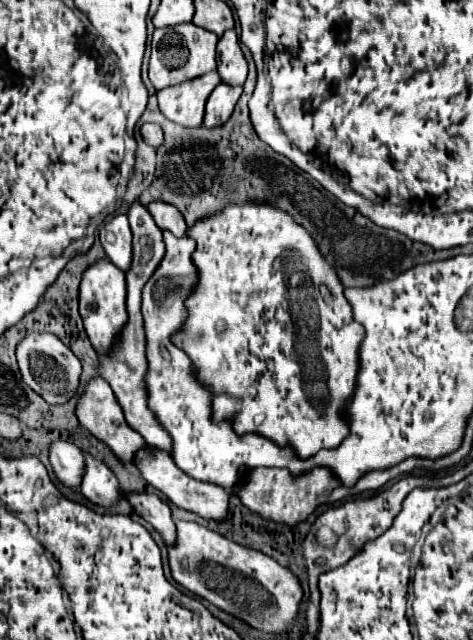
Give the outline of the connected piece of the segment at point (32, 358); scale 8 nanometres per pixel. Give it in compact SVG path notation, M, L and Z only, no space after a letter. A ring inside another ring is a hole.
M29 333L17 347L17 361L23 381L47 403L61 405L75 397L81 375L81 361L53 333Z

